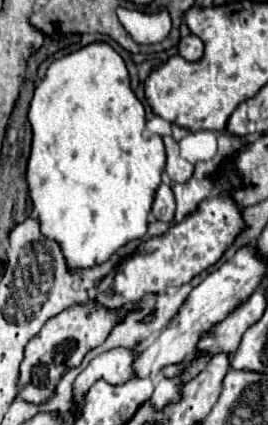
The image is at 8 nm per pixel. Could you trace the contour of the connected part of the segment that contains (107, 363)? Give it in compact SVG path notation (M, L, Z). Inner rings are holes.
M110 349L98 355L96 359L92 359L90 365L76 377L74 401L82 399L88 387L98 379L106 379L108 383L114 383L114 385L130 381L134 377L132 361L134 361L134 353L128 349Z

